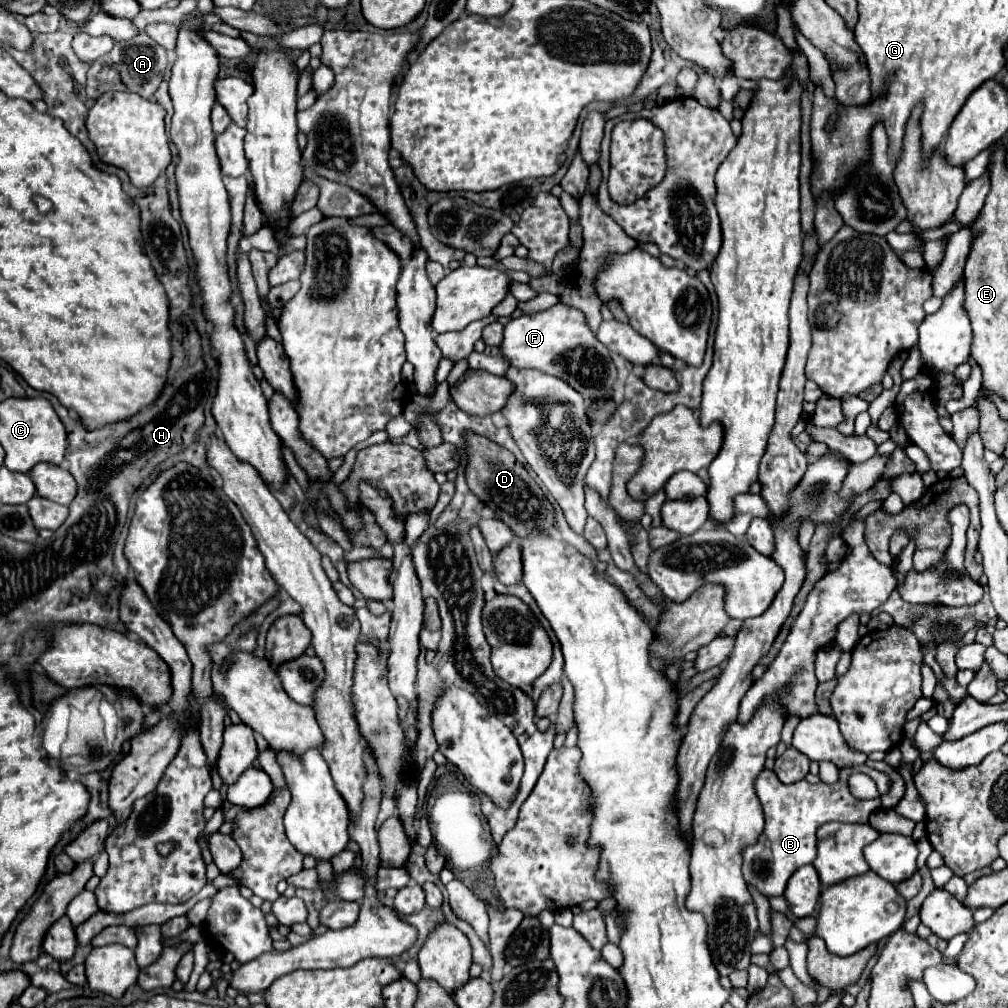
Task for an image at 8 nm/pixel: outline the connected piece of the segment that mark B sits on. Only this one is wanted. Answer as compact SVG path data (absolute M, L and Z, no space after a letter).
M868 765L840 769L838 781L832 785L828 785L824 781L820 781L818 785L812 785L806 779L786 785L786 783L780 783L780 779L774 775L774 771L770 771L770 769L760 771L760 775L756 777L754 789L756 789L756 795L758 795L762 807L764 807L766 825L764 825L764 831L760 833L758 841L744 847L744 851L742 851L742 861L744 861L742 873L744 873L746 883L758 887L766 897L782 895L790 875L798 867L814 861L814 857L816 857L816 831L820 825L824 825L828 821L868 823L870 813L880 809L880 797L856 799L848 791L848 777L852 773L866 773L876 783L880 795L888 791L890 779L884 773L880 773Z

